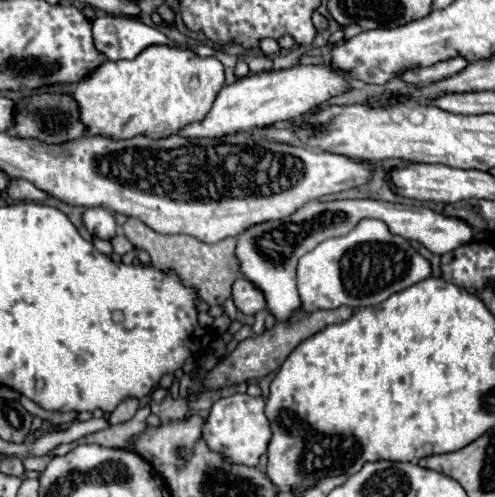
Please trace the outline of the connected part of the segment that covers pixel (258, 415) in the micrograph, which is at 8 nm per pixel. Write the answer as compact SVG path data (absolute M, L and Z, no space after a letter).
M234 394L228 398L220 398L206 422L204 422L204 440L212 452L218 452L224 456L230 464L244 464L244 466L256 466L258 458L266 452L268 438L270 438L270 426L268 418L264 416L264 398L252 398L248 394Z

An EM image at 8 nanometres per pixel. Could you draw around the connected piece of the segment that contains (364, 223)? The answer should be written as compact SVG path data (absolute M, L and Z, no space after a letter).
M360 220L346 236L320 242L300 258L298 292L302 310L334 310L338 306L364 308L402 292L430 276L430 264L414 254L410 242L388 230L382 220Z

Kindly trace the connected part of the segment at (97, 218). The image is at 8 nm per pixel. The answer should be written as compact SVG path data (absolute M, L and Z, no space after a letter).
M102 206L84 210L84 226L92 236L98 236L104 240L110 240L116 234L114 214Z

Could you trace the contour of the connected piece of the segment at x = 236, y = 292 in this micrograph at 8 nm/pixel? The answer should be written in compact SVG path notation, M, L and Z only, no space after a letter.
M244 276L234 282L234 286L232 286L232 298L234 298L238 310L248 314L248 316L266 308L266 296L264 296L264 292L258 290Z

